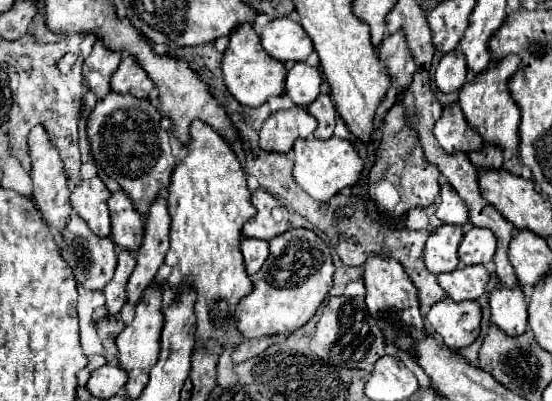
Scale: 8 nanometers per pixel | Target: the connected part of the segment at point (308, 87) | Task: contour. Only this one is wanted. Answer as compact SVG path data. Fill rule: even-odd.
M295 62L291 70L287 72L285 80L285 94L293 100L297 106L309 106L319 96L321 76L315 66L309 66L307 62Z

